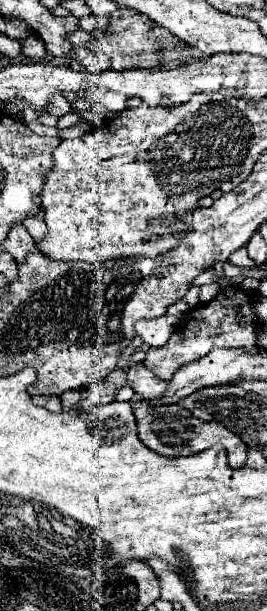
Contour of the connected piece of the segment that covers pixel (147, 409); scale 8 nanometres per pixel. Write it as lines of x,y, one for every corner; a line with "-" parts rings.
140,399
140,401
130,401
134,415
136,415
136,425
138,425
138,437
146,447
150,447
156,453
162,453
166,457
180,457
180,455
192,455
198,451
204,451
206,447
212,447
214,443
226,445
228,451
228,463
230,467
242,467
246,461
246,445
226,427
222,427
216,421
200,421
190,411
186,411
180,405
158,405
150,399

